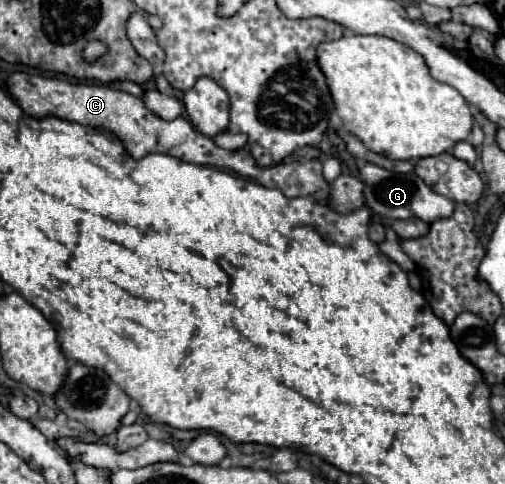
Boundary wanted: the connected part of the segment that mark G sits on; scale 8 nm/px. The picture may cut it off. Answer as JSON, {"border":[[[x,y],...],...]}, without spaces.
{"border":[[[363,164],[359,168],[359,178],[365,182],[365,200],[367,206],[373,208],[375,214],[385,216],[389,220],[405,220],[405,218],[421,218],[423,222],[431,224],[439,218],[449,218],[453,214],[455,202],[437,194],[435,190],[431,190],[415,172],[411,174],[397,174],[397,172],[389,172],[381,166],[373,166],[373,164]]]}

